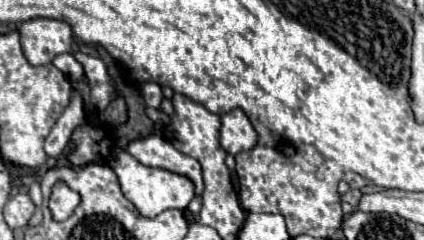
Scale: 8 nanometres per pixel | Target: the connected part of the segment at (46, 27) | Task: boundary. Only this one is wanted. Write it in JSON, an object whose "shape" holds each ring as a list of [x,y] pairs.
{"shape":[[[33,18],[19,26],[21,46],[33,66],[49,64],[57,54],[69,52],[73,44],[73,30],[63,20]]]}

